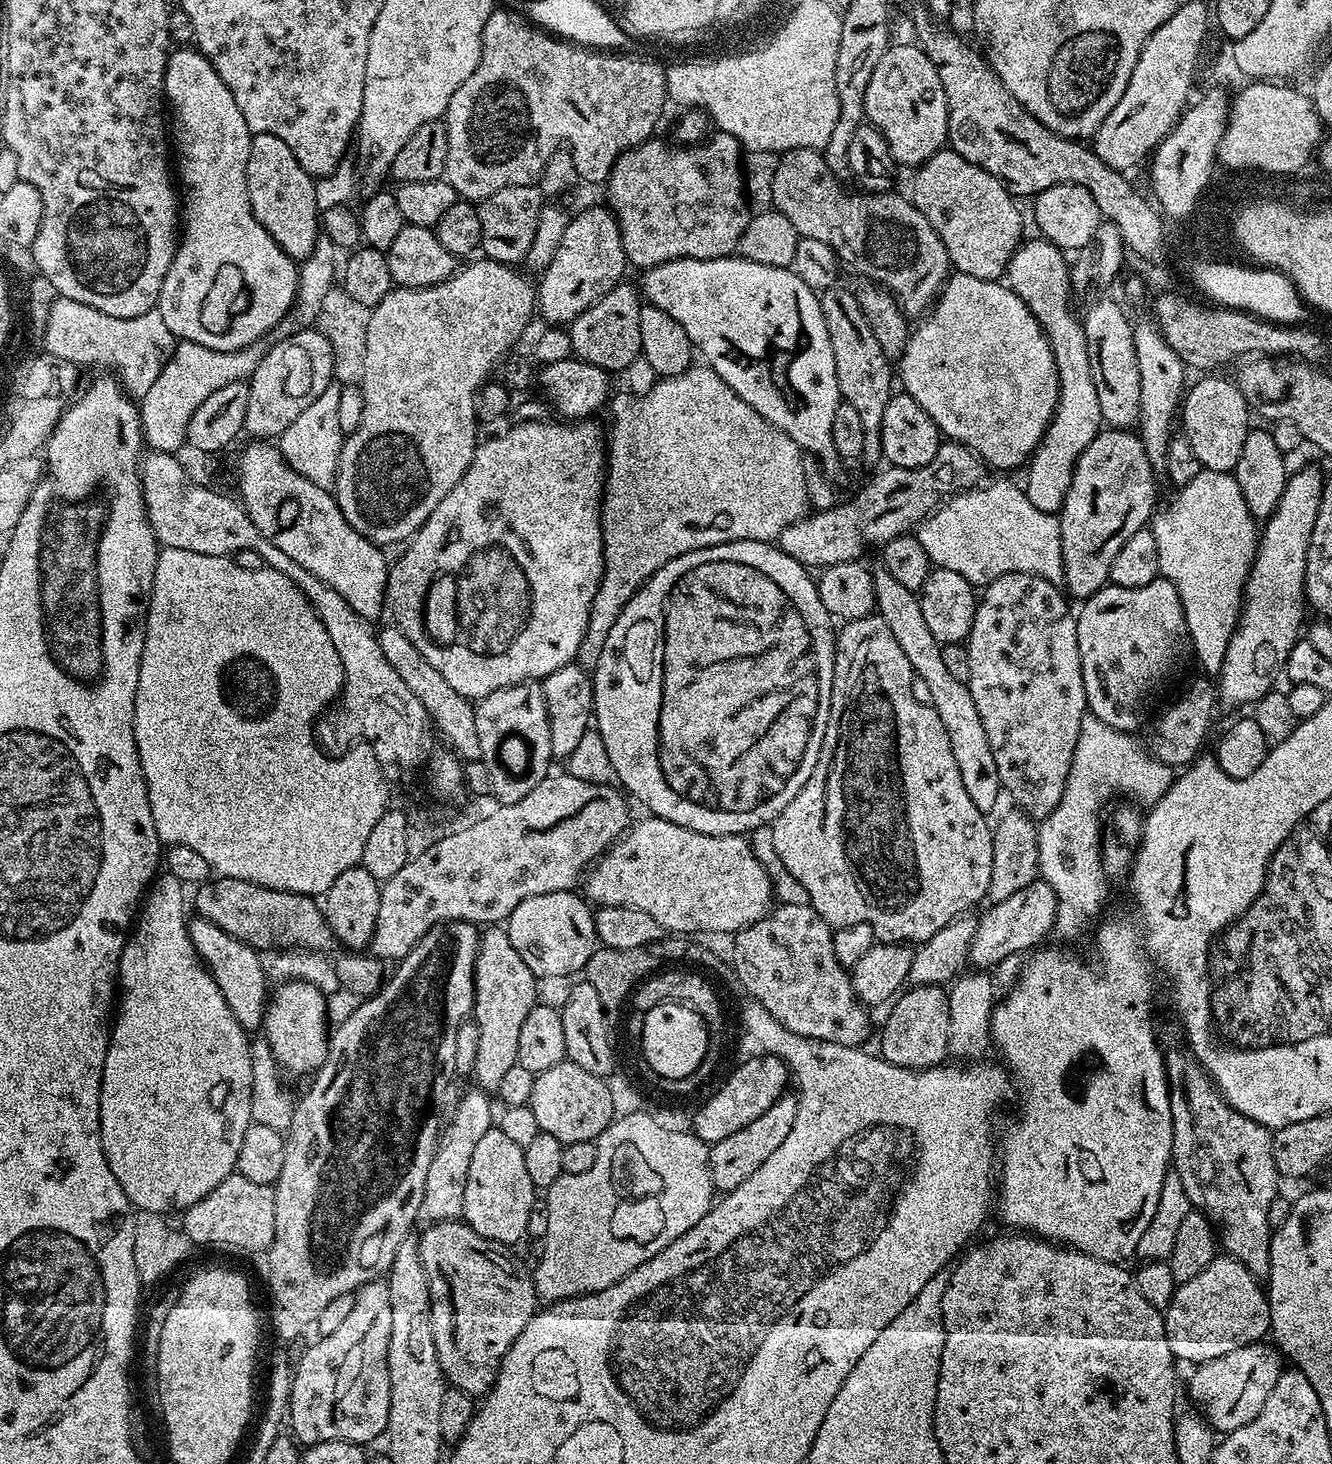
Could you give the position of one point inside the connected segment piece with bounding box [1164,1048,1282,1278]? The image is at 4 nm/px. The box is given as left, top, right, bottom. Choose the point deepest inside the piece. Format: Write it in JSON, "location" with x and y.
{"location":[1226,1161]}

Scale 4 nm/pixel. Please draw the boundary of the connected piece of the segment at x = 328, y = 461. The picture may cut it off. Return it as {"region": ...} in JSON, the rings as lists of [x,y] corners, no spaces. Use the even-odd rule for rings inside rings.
{"region":[[[333,382],[329,384],[290,426],[278,437],[278,447],[284,456],[284,461],[302,478],[310,478],[314,486],[331,489],[336,482],[338,458],[344,445],[345,433],[342,426],[338,426],[338,394],[341,385]]]}

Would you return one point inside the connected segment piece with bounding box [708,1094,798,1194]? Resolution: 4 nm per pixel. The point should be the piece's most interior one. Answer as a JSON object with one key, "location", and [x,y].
{"location":[731,1161]}

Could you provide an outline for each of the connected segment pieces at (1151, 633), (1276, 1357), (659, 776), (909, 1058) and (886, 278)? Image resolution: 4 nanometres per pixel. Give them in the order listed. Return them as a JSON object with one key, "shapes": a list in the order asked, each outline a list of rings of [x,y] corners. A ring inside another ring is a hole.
{"shapes":[[[[1158,578],[1154,582],[1146,582],[1146,586],[1138,586],[1137,588],[1123,588],[1117,584],[1109,583],[1098,589],[1093,596],[1089,596],[1079,607],[1076,616],[1076,629],[1078,630],[1078,654],[1082,662],[1082,682],[1086,686],[1087,711],[1096,715],[1108,728],[1114,731],[1136,734],[1140,728],[1140,723],[1144,720],[1144,699],[1167,678],[1168,671],[1175,666],[1176,659],[1180,656],[1180,647],[1185,647],[1186,644],[1188,627],[1182,610],[1182,602],[1178,598],[1178,590],[1174,590],[1171,582],[1163,578]]],[[[1271,1343],[1238,1346],[1238,1350],[1222,1354],[1222,1358],[1210,1358],[1199,1365],[1193,1371],[1196,1373],[1188,1384],[1188,1392],[1194,1403],[1204,1407],[1202,1416],[1208,1427],[1217,1433],[1227,1434],[1238,1430],[1238,1426],[1246,1426],[1246,1422],[1254,1422],[1254,1418],[1262,1414],[1266,1398],[1270,1398],[1270,1390],[1274,1390],[1274,1382],[1278,1382],[1285,1368],[1285,1357]]],[[[735,540],[670,558],[670,562],[661,566],[628,599],[622,614],[618,614],[614,627],[610,629],[606,646],[602,646],[602,658],[598,658],[591,673],[594,728],[602,734],[602,742],[606,742],[606,755],[610,757],[610,766],[614,766],[619,787],[633,801],[641,800],[652,811],[649,813],[653,817],[674,822],[698,834],[739,836],[748,834],[751,828],[771,825],[786,802],[790,802],[790,798],[806,786],[806,778],[810,778],[822,750],[836,661],[832,624],[833,617],[829,616],[826,606],[822,606],[813,573],[790,558],[790,554],[783,552],[775,543]]],[[[918,984],[909,987],[895,997],[888,1009],[884,1029],[880,1032],[879,1055],[891,1064],[917,1070],[943,1065],[949,1059],[950,1002],[947,991],[941,985]]],[[[795,148],[789,152],[783,153],[779,157],[780,160],[776,164],[776,169],[772,172],[772,204],[771,207],[775,211],[786,214],[786,218],[790,218],[790,223],[794,225],[794,230],[799,236],[806,238],[818,238],[818,242],[826,242],[826,246],[830,246],[836,252],[836,258],[840,261],[845,269],[848,268],[852,272],[857,272],[857,277],[870,280],[887,288],[889,292],[895,296],[900,307],[904,309],[904,315],[909,318],[920,318],[925,315],[933,307],[934,301],[940,295],[940,289],[944,286],[944,281],[950,275],[950,265],[948,263],[948,255],[946,254],[946,246],[942,246],[942,238],[938,238],[938,234],[934,230],[934,226],[930,226],[930,222],[926,222],[926,214],[922,214],[922,210],[918,210],[913,206],[911,199],[907,195],[899,196],[896,190],[887,192],[867,192],[864,190],[856,190],[851,196],[844,189],[845,185],[830,170],[830,166],[826,166],[823,155],[814,148]]]]}

